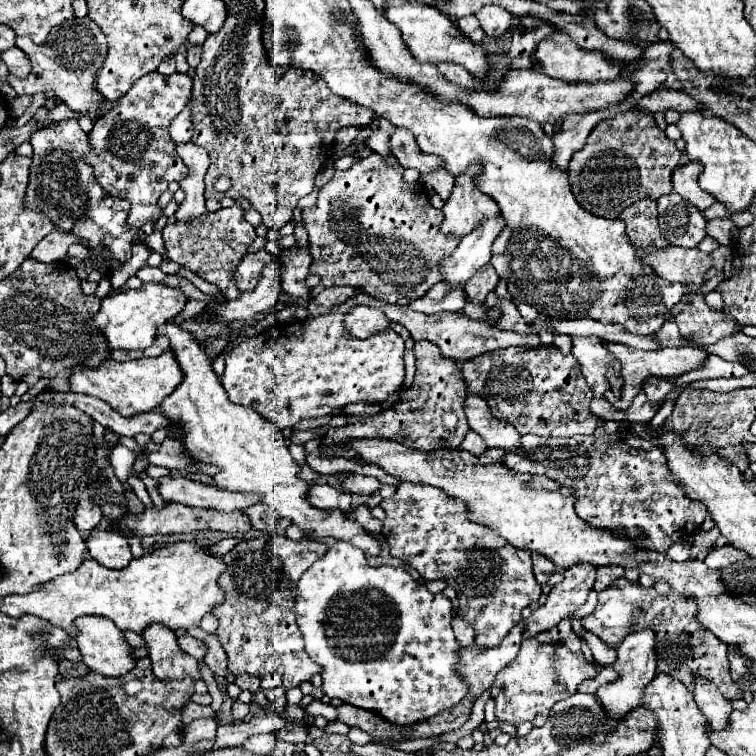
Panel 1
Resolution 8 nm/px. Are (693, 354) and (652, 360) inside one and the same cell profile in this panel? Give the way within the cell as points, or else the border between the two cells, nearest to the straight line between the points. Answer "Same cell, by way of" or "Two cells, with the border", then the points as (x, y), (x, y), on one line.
Same cell, by way of (674, 363)

